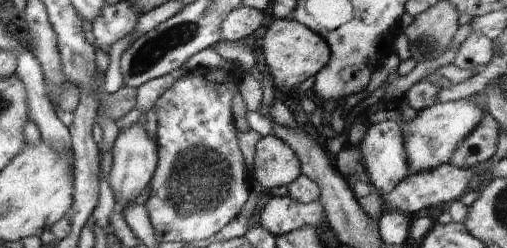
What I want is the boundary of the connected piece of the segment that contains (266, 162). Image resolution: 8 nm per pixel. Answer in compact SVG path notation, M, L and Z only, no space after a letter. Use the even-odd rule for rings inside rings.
M272 133L260 138L250 169L265 192L288 186L301 176L301 163L294 150Z

